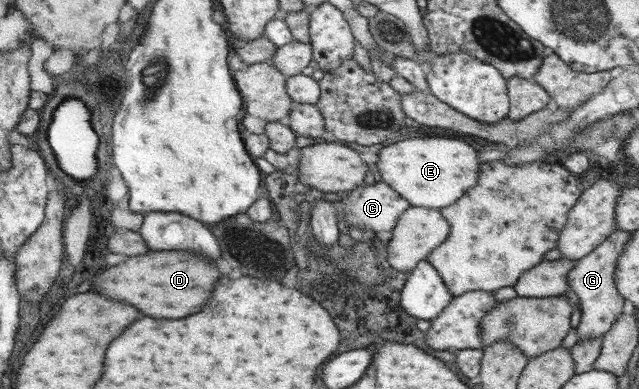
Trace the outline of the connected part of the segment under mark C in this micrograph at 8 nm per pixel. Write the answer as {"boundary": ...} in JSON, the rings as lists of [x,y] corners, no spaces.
{"boundary":[[[375,182],[373,185],[361,186],[349,190],[343,195],[336,204],[336,217],[338,220],[345,218],[349,228],[357,227],[358,229],[367,229],[375,232],[381,230],[391,230],[399,215],[410,207],[410,204],[399,193],[396,193],[391,187],[383,182]]]}

